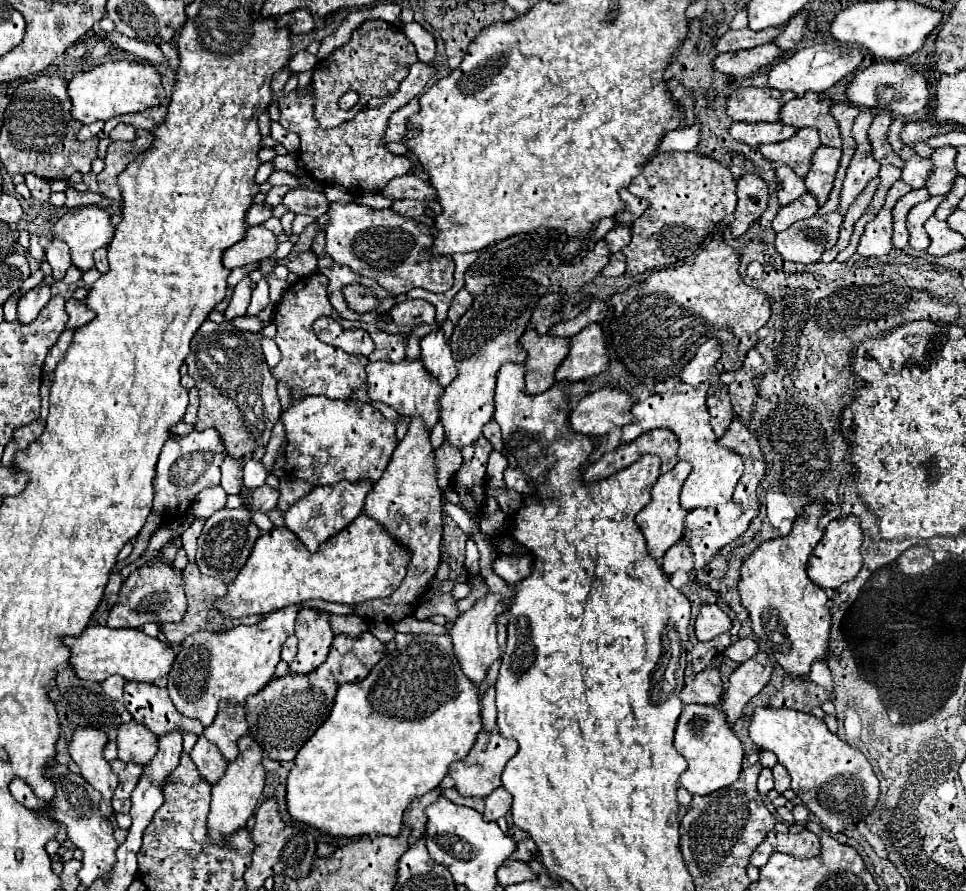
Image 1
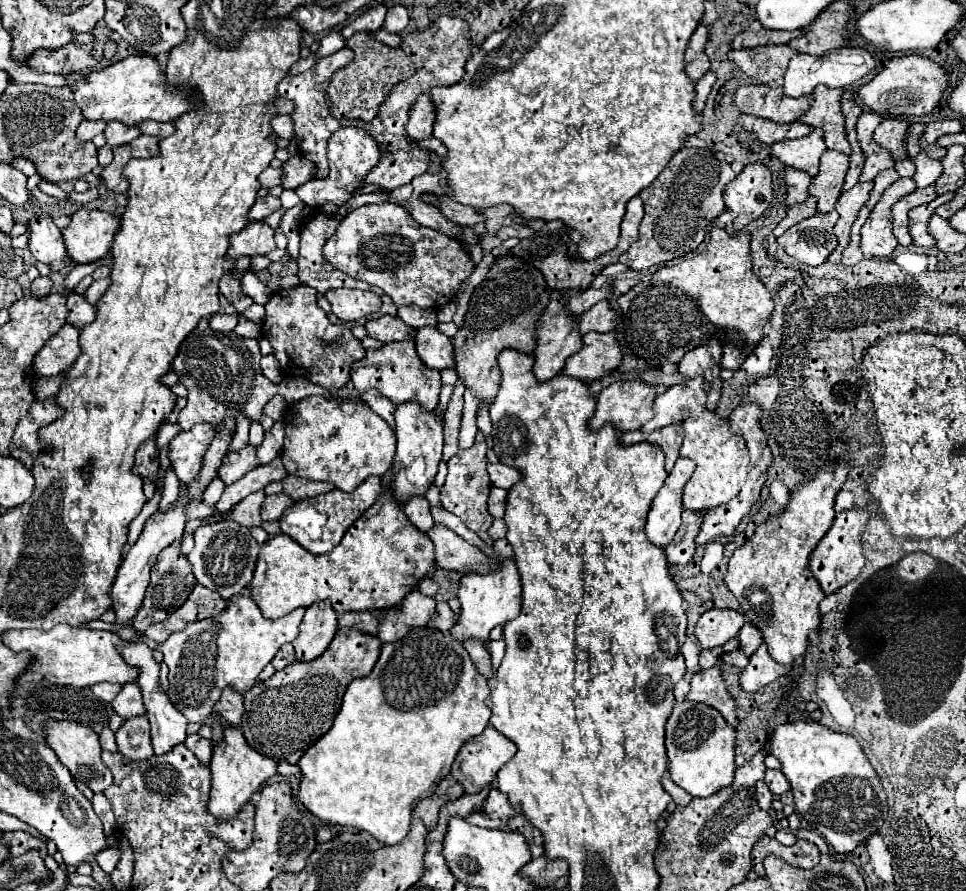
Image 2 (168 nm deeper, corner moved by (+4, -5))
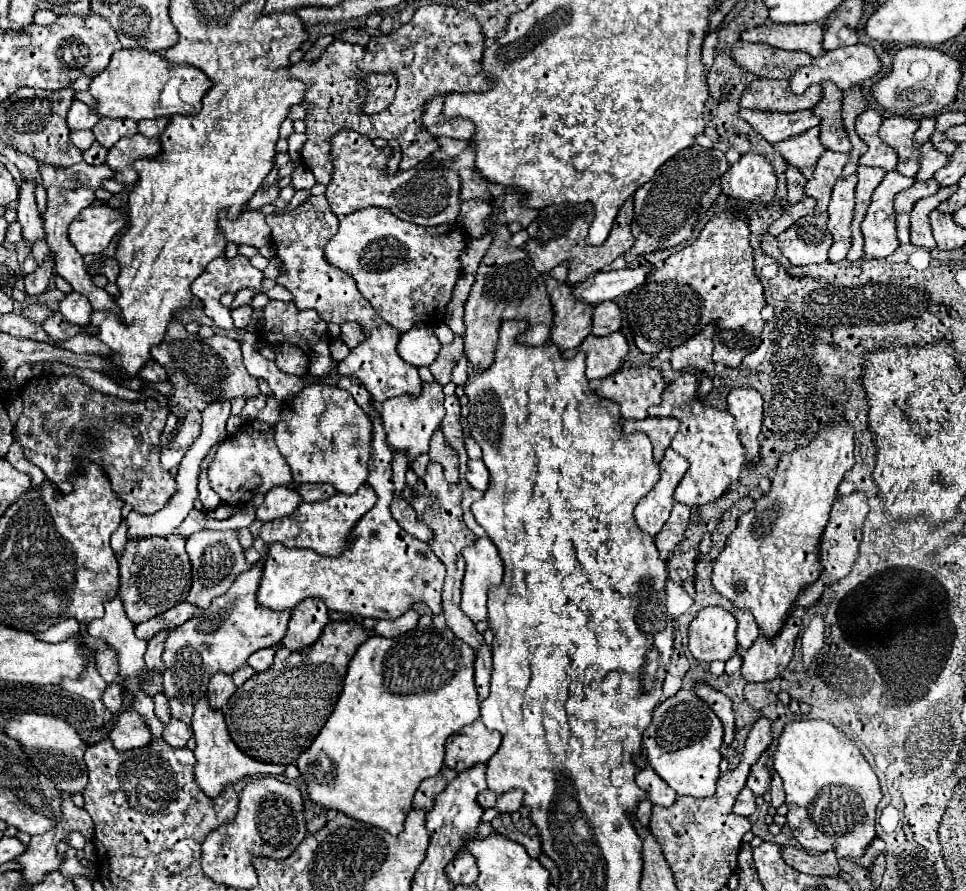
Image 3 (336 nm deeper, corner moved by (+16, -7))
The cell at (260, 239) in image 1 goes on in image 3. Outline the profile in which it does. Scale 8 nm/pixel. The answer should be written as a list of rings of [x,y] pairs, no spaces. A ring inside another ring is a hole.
[[[244,209],[238,219],[226,219],[226,213],[220,213],[220,231],[224,233],[226,241],[234,241],[236,245],[246,243],[252,247],[266,247],[270,245],[270,227],[262,211]]]

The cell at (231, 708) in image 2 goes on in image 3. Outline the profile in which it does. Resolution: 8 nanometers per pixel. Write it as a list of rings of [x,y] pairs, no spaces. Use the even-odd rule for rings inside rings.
[[[216,673],[208,683],[208,701],[214,709],[222,709],[234,691],[236,687],[232,683],[232,677],[228,673]]]

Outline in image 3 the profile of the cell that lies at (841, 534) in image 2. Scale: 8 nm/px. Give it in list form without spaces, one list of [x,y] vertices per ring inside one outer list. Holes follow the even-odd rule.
[[[854,491],[846,497],[838,497],[834,507],[832,507],[832,513],[830,513],[830,521],[826,525],[826,531],[822,535],[822,553],[820,553],[820,559],[822,559],[822,565],[826,567],[824,573],[820,575],[820,579],[816,583],[810,585],[810,589],[806,593],[802,593],[798,599],[796,599],[796,605],[794,609],[798,607],[810,607],[816,603],[816,599],[822,595],[824,587],[846,577],[850,571],[852,571],[852,563],[858,559],[858,545],[860,545],[860,539],[862,539],[862,525],[864,525],[864,519],[868,515],[870,507],[866,503],[866,493],[864,491]]]

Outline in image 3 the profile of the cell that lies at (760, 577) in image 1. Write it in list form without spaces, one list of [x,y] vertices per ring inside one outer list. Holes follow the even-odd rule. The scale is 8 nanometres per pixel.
[[[836,419],[826,427],[818,429],[816,437],[806,447],[796,447],[792,453],[780,457],[774,475],[772,487],[766,495],[756,499],[754,507],[738,515],[736,529],[728,535],[724,549],[718,557],[712,559],[712,585],[738,609],[750,609],[758,627],[766,637],[780,633],[786,623],[788,609],[802,591],[802,587],[814,583],[824,567],[820,565],[820,537],[828,523],[832,503],[836,501],[838,485],[844,479],[844,473],[854,465],[854,429],[846,419]]]

